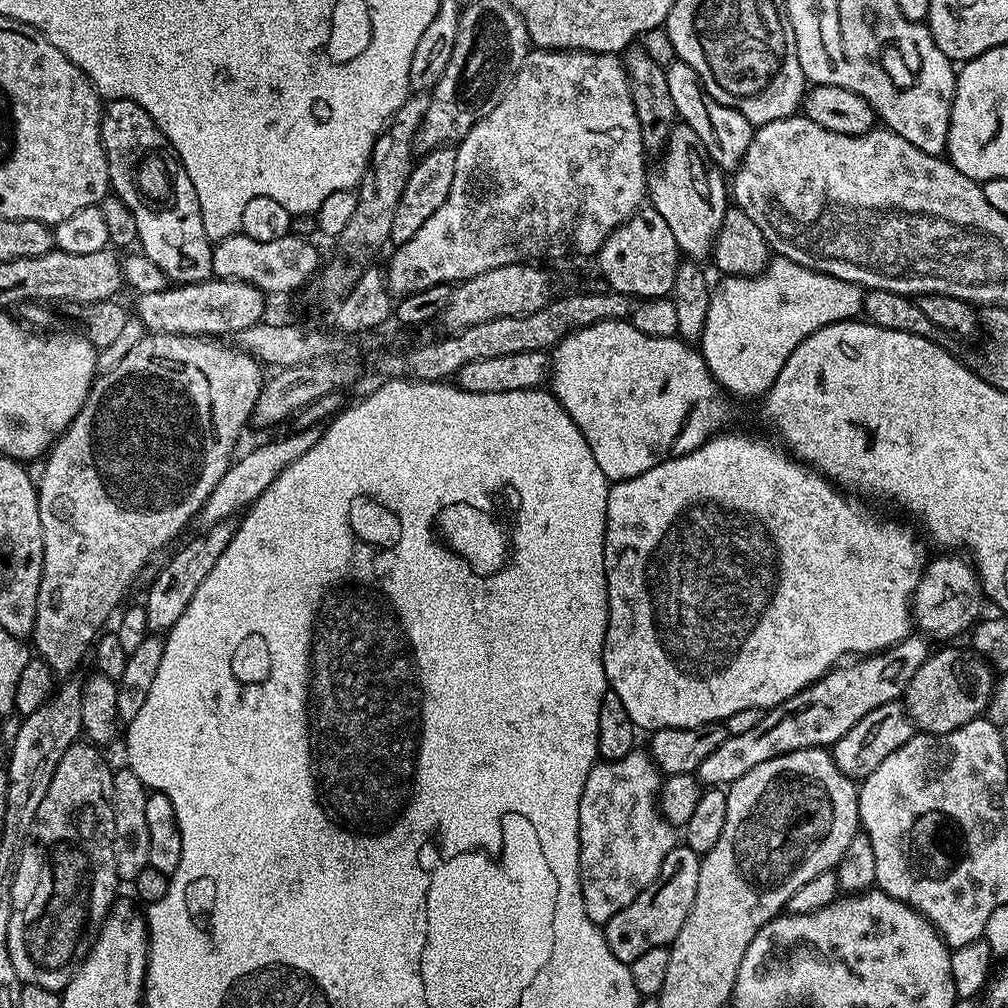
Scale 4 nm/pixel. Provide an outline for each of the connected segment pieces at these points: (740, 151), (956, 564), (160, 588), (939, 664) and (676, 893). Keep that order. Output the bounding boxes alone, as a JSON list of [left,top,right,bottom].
[[666,58,754,168],[914,556,982,637],[142,522,233,633],[902,648,994,736],[602,846,700,965]]

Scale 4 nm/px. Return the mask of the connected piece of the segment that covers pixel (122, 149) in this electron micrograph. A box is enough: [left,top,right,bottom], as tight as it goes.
[100,100,213,284]

